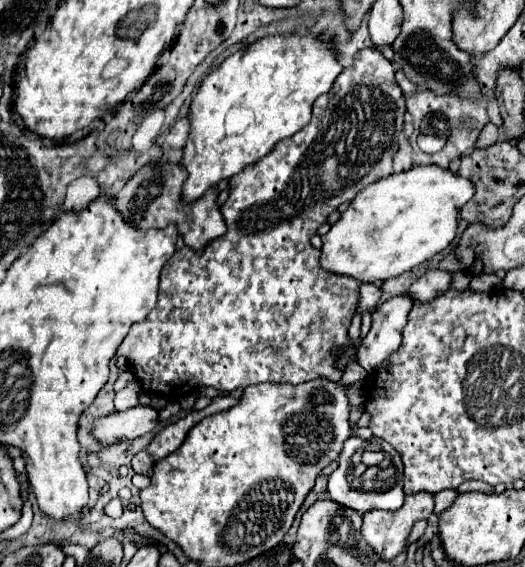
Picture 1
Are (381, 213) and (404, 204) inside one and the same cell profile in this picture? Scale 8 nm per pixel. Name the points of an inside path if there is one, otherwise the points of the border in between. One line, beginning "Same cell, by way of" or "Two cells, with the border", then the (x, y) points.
Same cell, by way of (393, 206)

